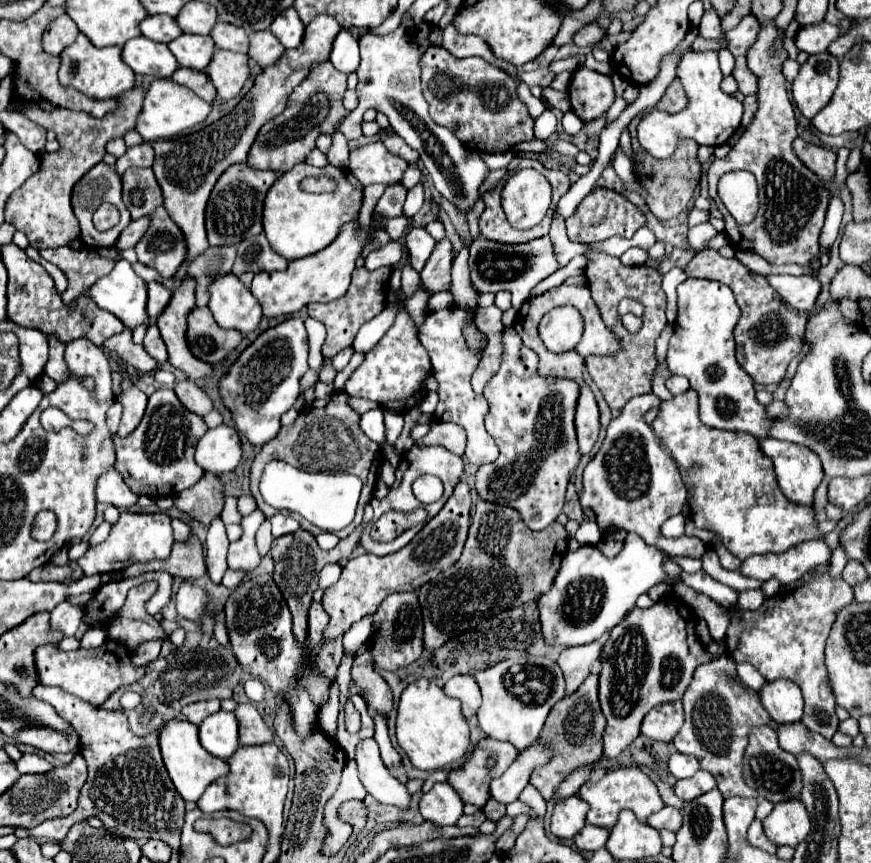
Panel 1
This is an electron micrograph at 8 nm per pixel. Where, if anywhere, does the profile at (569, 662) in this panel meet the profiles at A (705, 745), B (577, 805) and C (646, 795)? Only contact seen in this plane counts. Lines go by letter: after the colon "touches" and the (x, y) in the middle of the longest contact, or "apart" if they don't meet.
A: apart
B: apart
C: apart

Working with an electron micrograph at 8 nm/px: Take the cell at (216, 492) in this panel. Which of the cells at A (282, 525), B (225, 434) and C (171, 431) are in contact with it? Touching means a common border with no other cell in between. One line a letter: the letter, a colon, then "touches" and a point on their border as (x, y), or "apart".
A: apart
B: touches (213, 474)
C: touches (189, 486)

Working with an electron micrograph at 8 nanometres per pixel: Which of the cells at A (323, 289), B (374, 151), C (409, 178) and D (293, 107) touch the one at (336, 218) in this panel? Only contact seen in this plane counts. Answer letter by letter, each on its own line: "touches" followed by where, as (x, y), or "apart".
A: touches (325, 246)
B: touches (355, 177)
C: apart
D: touches (292, 167)

